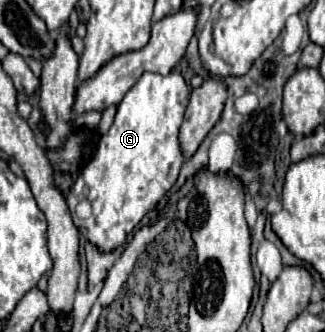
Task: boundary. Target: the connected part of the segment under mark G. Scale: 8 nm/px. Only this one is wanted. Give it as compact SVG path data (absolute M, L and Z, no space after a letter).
M173 70L169 76L159 76L145 72L139 82L125 94L117 108L117 116L107 134L101 136L93 160L83 166L79 178L75 180L71 194L67 196L67 206L77 228L83 228L85 238L101 252L113 252L119 248L127 234L143 220L143 216L157 208L161 198L173 188L183 164L183 154L179 150L179 128L189 102L189 90L183 76Z

